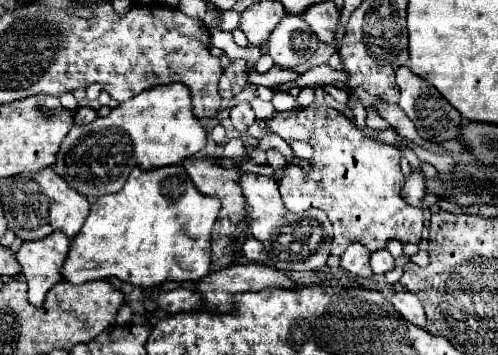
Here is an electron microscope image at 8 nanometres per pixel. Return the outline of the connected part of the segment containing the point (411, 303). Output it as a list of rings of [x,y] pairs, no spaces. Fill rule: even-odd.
[[[393,293],[391,303],[401,313],[401,317],[417,327],[425,327],[425,311],[415,293]]]

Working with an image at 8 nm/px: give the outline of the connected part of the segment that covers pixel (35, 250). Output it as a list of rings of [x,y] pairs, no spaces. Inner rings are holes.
[[[51,233],[39,241],[25,241],[17,251],[17,261],[29,285],[31,305],[41,307],[47,291],[63,279],[61,265],[65,263],[67,247],[69,239],[63,233]]]

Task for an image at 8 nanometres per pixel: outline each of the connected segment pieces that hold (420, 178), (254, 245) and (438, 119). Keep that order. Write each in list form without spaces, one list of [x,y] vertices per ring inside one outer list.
[[[415,169],[407,175],[405,179],[405,185],[401,189],[401,197],[405,199],[405,203],[413,205],[413,207],[419,207],[425,215],[425,219],[431,217],[431,209],[425,205],[425,195],[427,195],[427,185],[425,185],[425,175]]]
[[[249,237],[243,245],[243,257],[255,263],[265,263],[267,261],[267,253],[265,247],[261,245],[261,241],[257,241],[255,237]]]
[[[397,67],[397,85],[401,89],[399,97],[399,107],[407,113],[407,117],[415,123],[419,135],[425,141],[445,141],[445,139],[455,139],[457,137],[457,125],[461,123],[461,115],[455,107],[451,107],[445,97],[441,97],[433,85],[427,83],[427,79],[417,77],[409,67]]]

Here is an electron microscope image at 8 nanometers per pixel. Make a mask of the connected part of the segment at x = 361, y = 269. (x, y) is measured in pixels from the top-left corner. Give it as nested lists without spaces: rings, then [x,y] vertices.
[[[349,245],[347,251],[341,255],[341,267],[357,277],[371,277],[371,265],[369,265],[369,249],[365,249],[365,245]]]

